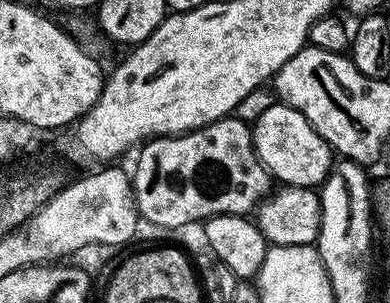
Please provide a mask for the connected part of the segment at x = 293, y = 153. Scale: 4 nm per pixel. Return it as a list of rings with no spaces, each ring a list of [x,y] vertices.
[[[275,104],[258,116],[252,126],[252,139],[258,160],[277,183],[286,186],[323,186],[334,165],[334,151],[331,146],[314,132],[310,120],[294,108]]]

